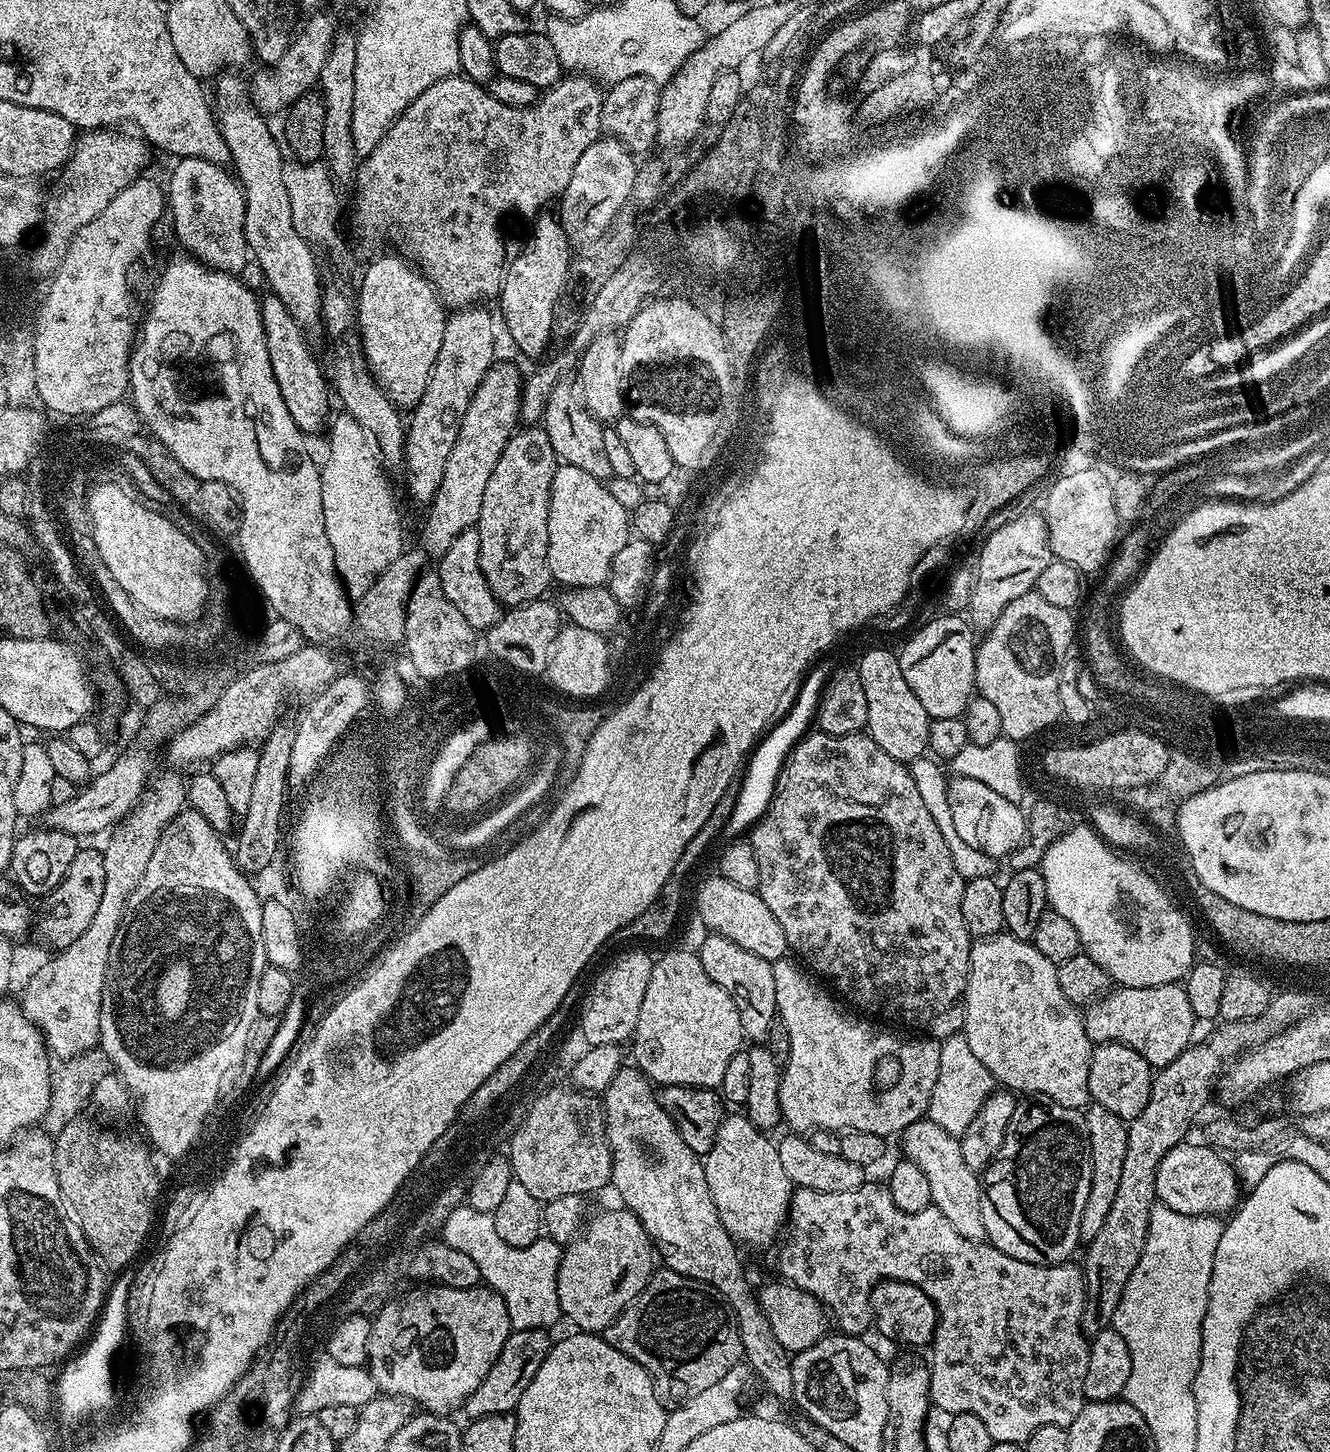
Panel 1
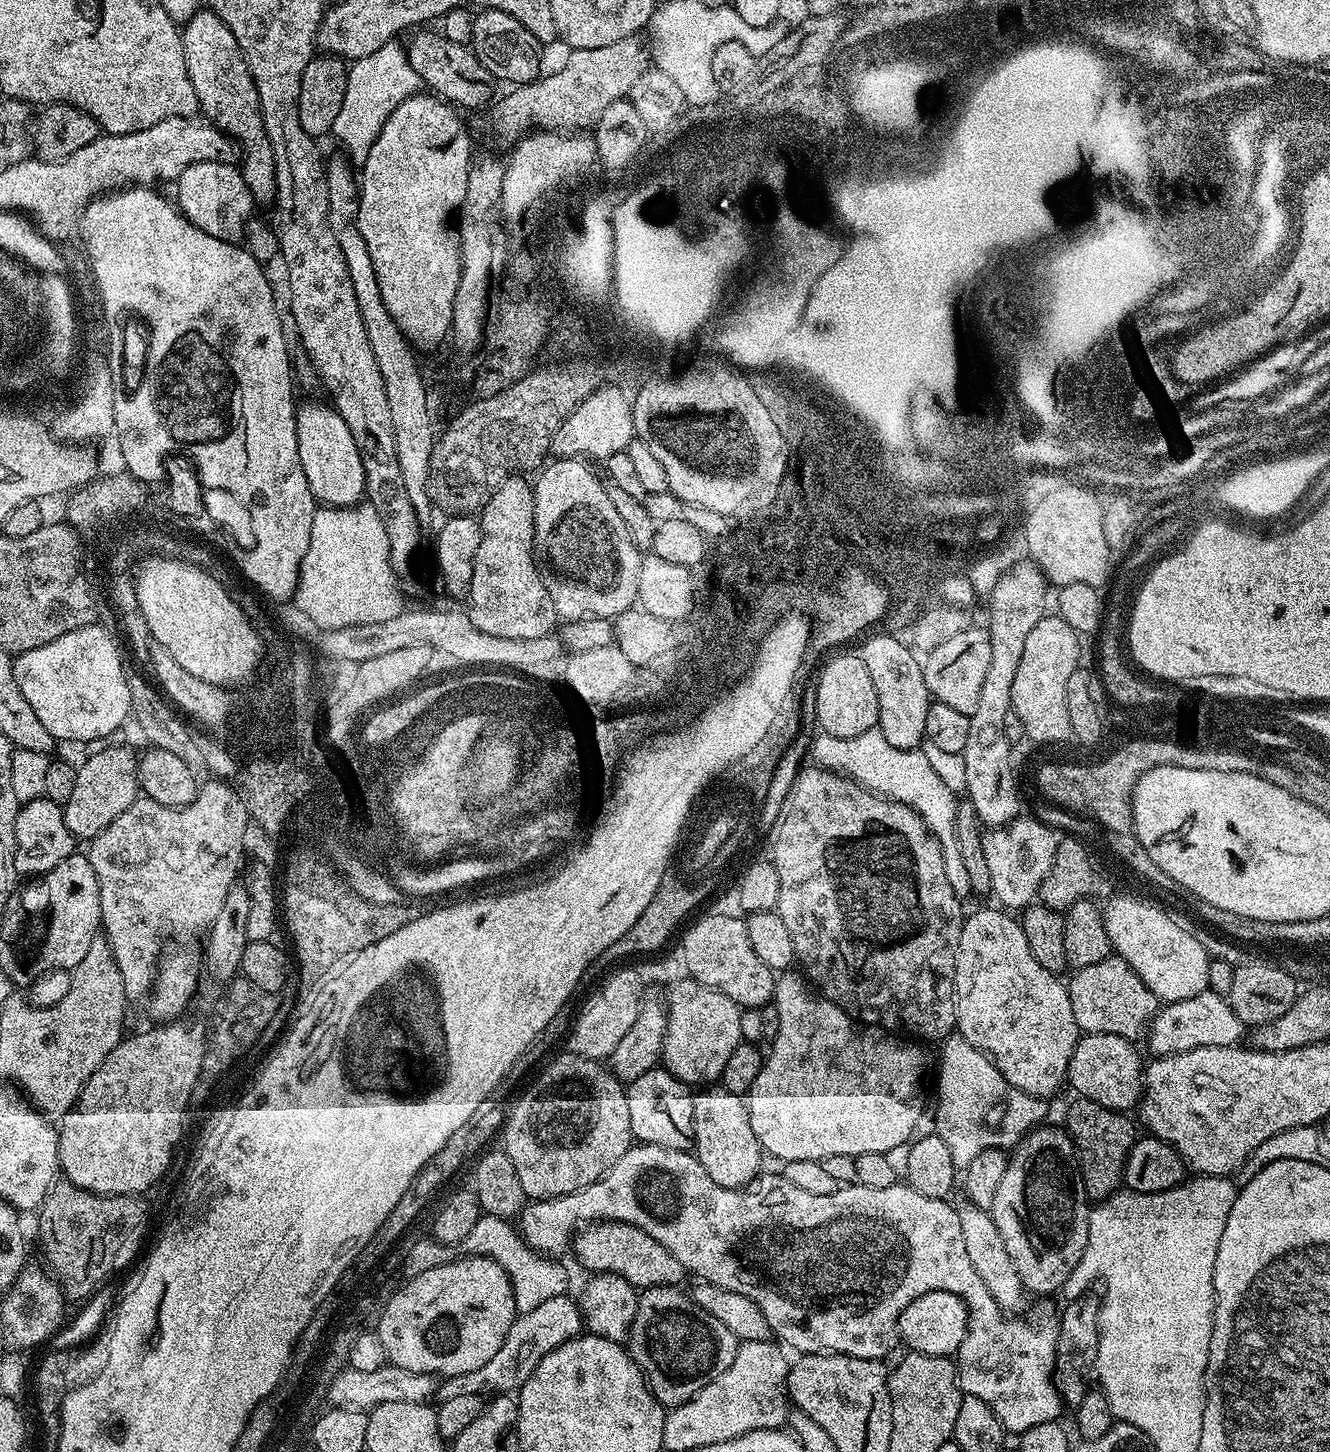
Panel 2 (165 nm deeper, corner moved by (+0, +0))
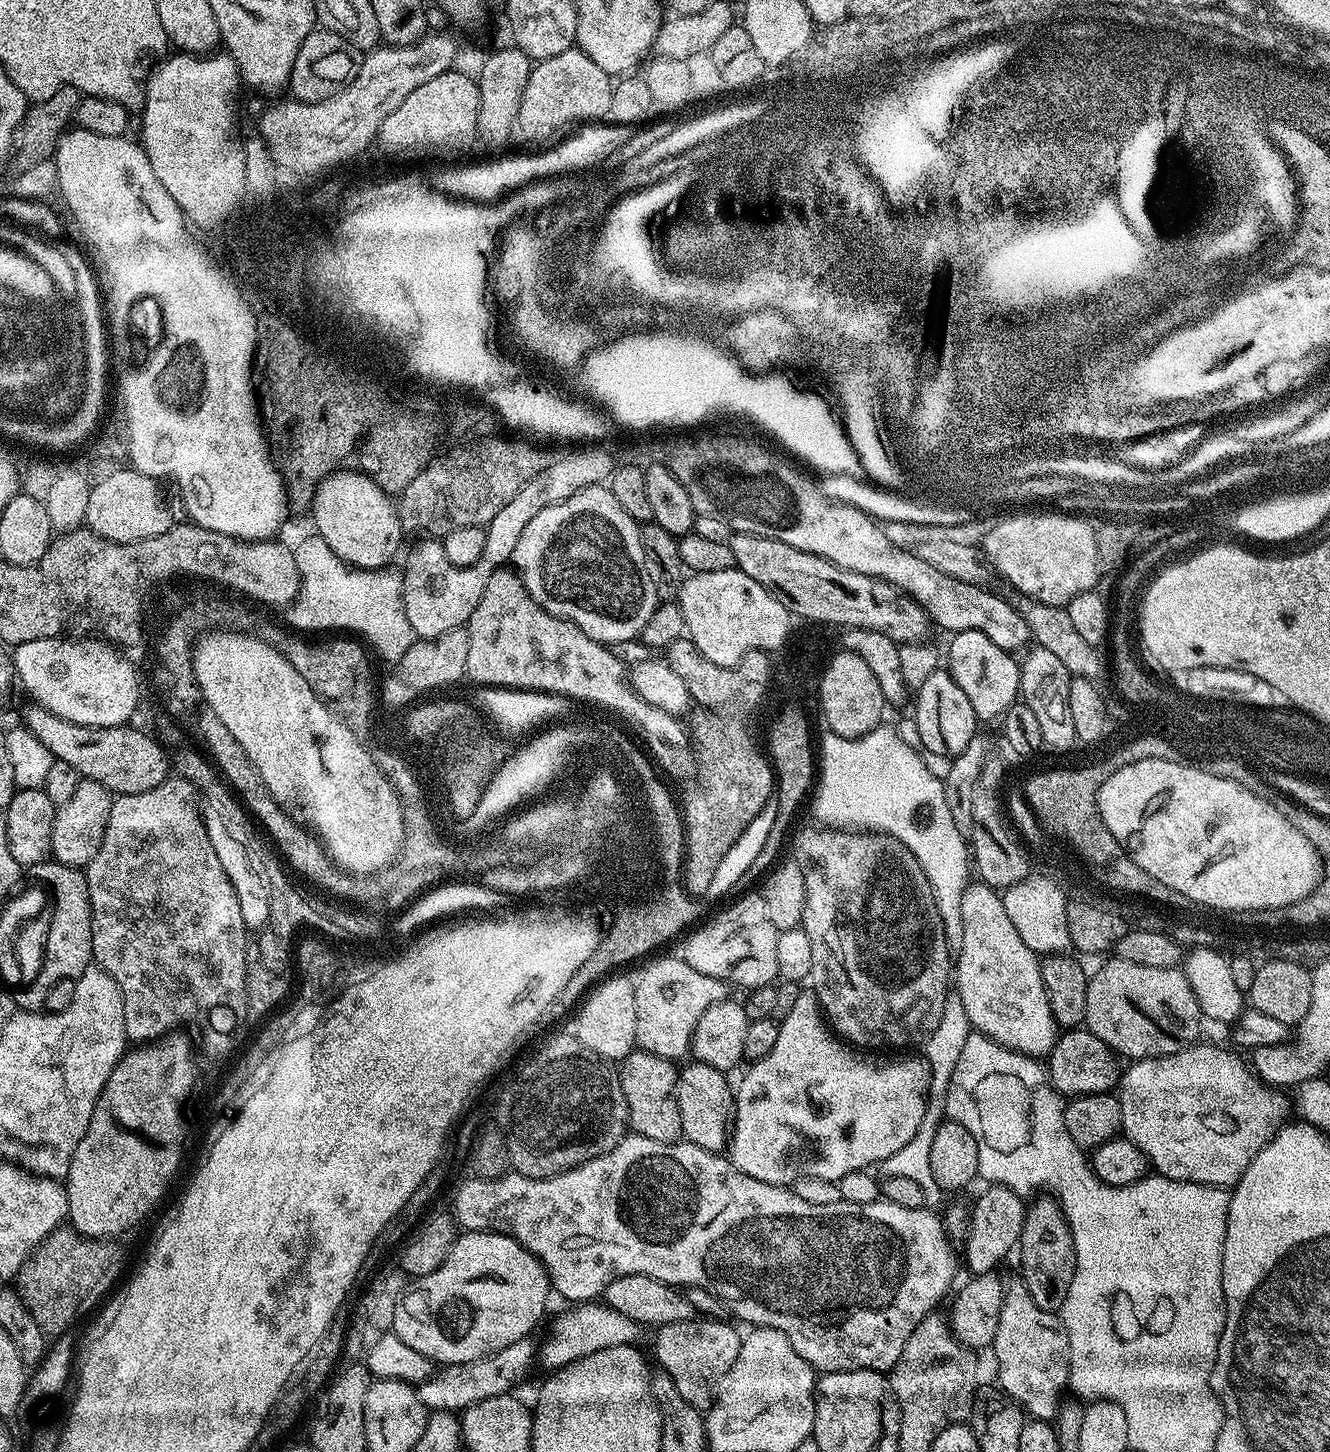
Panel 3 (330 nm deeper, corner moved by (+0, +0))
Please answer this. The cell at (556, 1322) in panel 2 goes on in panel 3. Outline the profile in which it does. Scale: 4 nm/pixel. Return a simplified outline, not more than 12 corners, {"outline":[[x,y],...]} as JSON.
{"outline":[[580,1302],[549,1326],[538,1364],[565,1368],[641,1325],[603,1302]]}

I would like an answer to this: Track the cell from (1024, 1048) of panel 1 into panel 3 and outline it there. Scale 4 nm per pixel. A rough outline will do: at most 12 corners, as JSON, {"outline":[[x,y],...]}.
{"outline":[[1004,897],[962,900],[954,992],[975,1031],[1047,1057],[1058,1025],[1040,956]]}

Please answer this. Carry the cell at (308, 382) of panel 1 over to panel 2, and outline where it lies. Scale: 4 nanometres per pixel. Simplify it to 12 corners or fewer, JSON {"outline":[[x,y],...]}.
{"outline":[[331,403],[296,410],[298,458],[324,506],[361,503],[354,434]]}

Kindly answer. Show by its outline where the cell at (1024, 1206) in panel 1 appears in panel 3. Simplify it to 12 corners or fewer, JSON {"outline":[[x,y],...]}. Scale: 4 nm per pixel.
{"outline":[[1033,1199],[1019,1275],[1042,1310],[1059,1313],[1076,1273],[1060,1201]]}

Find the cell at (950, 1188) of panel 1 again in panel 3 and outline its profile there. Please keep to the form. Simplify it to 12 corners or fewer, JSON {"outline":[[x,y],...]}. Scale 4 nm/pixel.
{"outline":[[1023,1279],[1003,1285],[998,1387],[1055,1421],[1068,1335]]}

